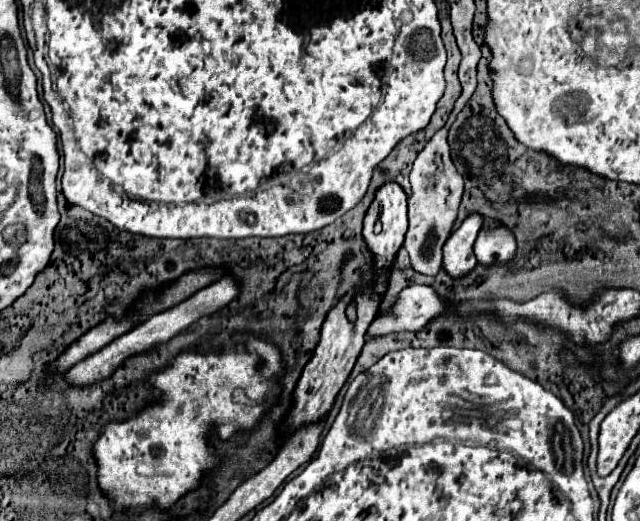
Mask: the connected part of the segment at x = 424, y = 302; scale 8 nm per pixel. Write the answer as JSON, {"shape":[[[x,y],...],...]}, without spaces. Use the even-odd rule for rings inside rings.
{"shape":[[[412,284],[408,288],[404,288],[400,294],[398,294],[398,300],[396,304],[388,310],[388,312],[382,312],[368,328],[368,332],[372,336],[382,336],[382,334],[390,334],[390,332],[402,332],[402,330],[408,330],[408,332],[418,332],[420,328],[424,328],[436,314],[442,314],[444,312],[444,304],[442,304],[442,298],[438,298],[438,294],[434,290],[430,290],[430,286],[420,286],[420,284]]]}

